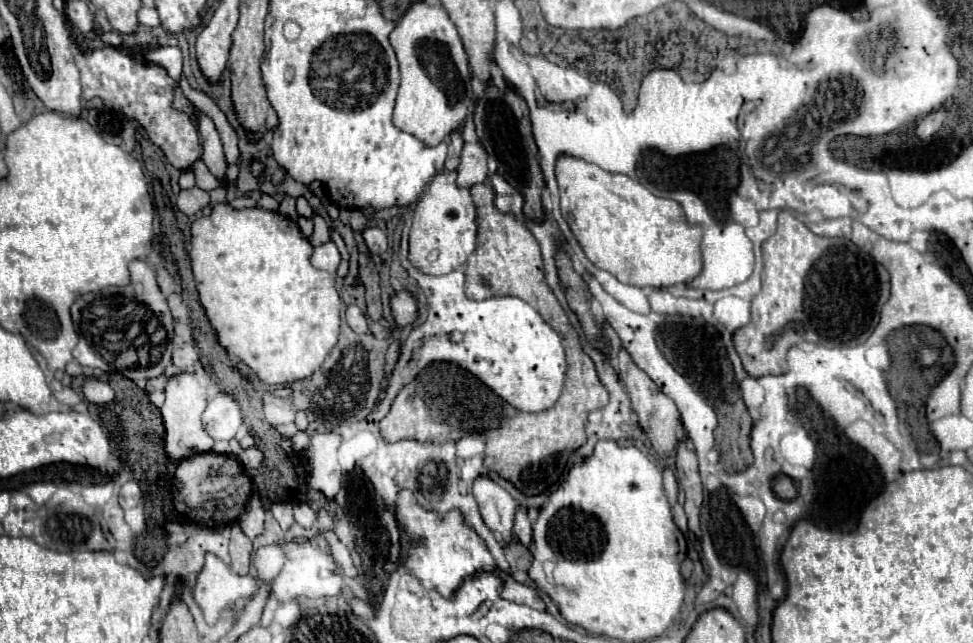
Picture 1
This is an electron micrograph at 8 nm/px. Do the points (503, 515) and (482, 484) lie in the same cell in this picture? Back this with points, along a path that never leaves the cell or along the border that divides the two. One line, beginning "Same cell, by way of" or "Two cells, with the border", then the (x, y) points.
Same cell, by way of (508, 510)

